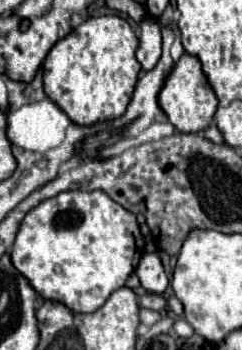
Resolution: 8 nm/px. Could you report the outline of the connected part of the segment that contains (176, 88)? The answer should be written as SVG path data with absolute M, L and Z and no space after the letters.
M182 55L182 59L174 65L172 73L166 79L164 89L160 91L160 107L164 109L170 123L180 133L198 133L198 131L204 131L212 123L216 107L218 107L218 99L202 71L202 63L198 57Z

